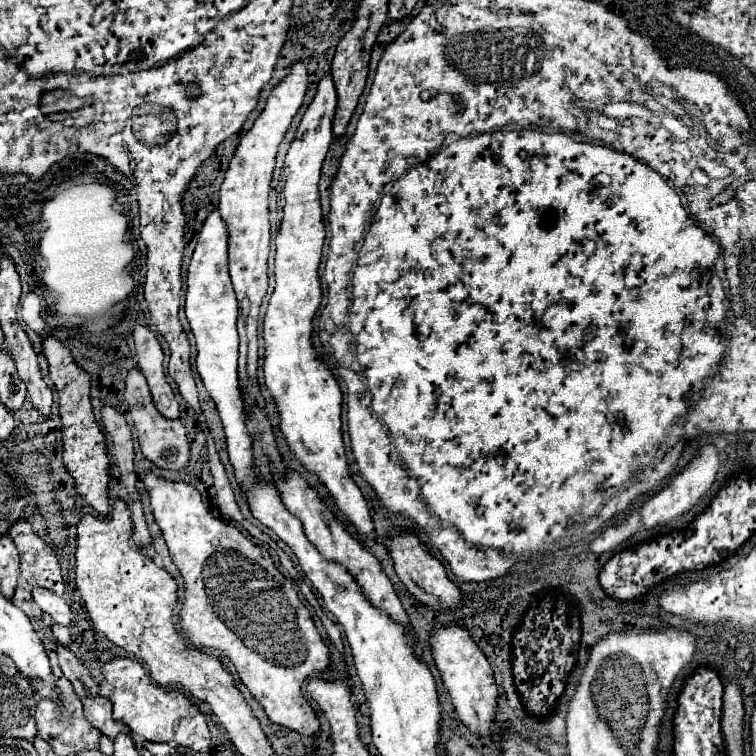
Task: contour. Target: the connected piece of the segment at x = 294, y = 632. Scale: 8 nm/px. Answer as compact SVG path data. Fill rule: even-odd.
M145 474L143 482L151 496L153 516L163 532L171 560L177 564L185 580L185 602L179 612L183 636L195 648L215 648L223 652L237 668L241 682L265 708L271 722L305 736L319 734L321 722L301 688L307 678L313 678L329 668L331 652L315 628L311 612L299 600L293 582L275 568L265 548L259 548L255 542L245 538L235 526L217 520L191 484L169 482L157 478L155 474Z

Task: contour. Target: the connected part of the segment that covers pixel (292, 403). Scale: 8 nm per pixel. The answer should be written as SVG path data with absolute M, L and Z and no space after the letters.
M325 76L319 82L317 94L307 108L297 136L285 158L285 180L281 188L281 224L275 238L275 276L277 284L267 306L263 320L263 338L265 338L265 386L271 390L275 404L279 408L281 432L287 438L287 444L297 460L305 464L307 470L315 472L329 494L335 498L339 510L353 522L353 526L365 534L375 536L373 522L369 516L367 502L351 480L347 470L343 434L341 434L341 402L343 392L323 364L319 354L313 348L313 318L321 306L323 290L319 282L319 264L325 242L325 222L319 202L319 178L321 164L333 140L333 116L337 92L331 76Z

